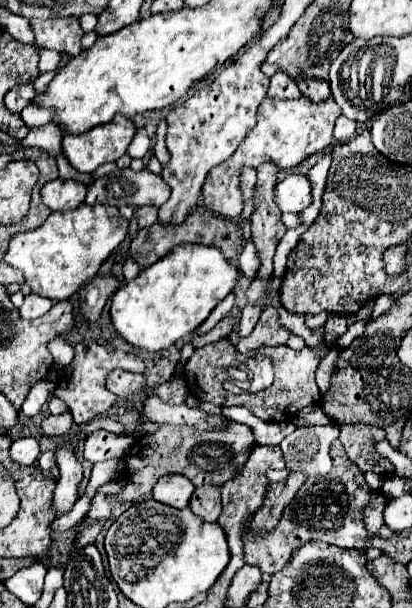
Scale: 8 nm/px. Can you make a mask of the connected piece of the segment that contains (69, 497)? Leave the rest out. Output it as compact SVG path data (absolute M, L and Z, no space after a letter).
M70 443L56 449L56 457L58 457L60 479L56 483L52 505L54 505L54 509L58 513L68 513L74 507L74 503L78 501L78 497L80 497L78 487L82 483L82 465L74 457Z

